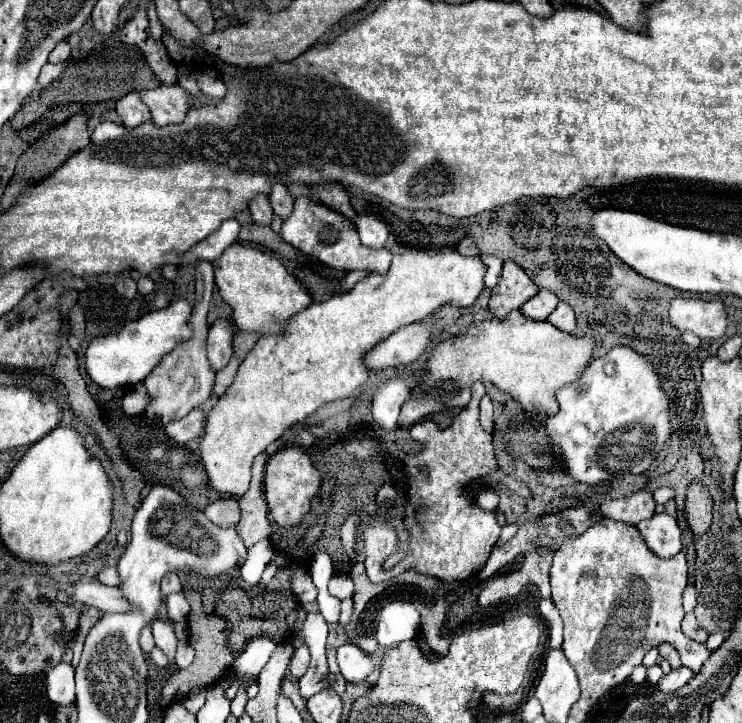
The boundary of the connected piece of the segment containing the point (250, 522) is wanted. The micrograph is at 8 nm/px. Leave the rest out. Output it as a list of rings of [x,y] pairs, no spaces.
[[[266,455],[256,457],[254,467],[252,467],[250,489],[240,497],[242,519],[236,527],[236,531],[246,547],[256,545],[260,539],[266,539],[272,533],[272,527],[268,521],[268,505],[266,505],[264,493],[262,493],[264,465],[266,465]]]

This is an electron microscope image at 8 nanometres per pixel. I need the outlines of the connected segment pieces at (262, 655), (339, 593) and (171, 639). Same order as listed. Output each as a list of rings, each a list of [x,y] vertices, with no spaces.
[[[254,637],[246,649],[238,655],[238,661],[234,663],[234,673],[238,677],[254,677],[258,675],[266,661],[270,659],[270,655],[280,647],[280,643],[276,639],[270,637]]]
[[[334,575],[330,579],[328,589],[330,589],[330,595],[334,595],[338,599],[344,599],[344,597],[350,597],[354,593],[354,583],[348,575]]]
[[[154,619],[152,621],[152,635],[156,641],[156,647],[160,647],[170,661],[174,661],[174,653],[176,653],[176,631],[174,625],[170,621],[164,619]]]

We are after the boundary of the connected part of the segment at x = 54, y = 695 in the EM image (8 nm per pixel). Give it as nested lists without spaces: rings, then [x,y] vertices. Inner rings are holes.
[[[58,663],[46,669],[46,693],[56,705],[74,701],[74,667],[70,663]]]

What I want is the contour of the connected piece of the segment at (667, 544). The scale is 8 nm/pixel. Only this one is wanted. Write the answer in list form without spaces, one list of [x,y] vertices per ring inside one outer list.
[[[662,513],[650,519],[644,519],[636,525],[648,549],[658,557],[672,557],[682,549],[680,527],[674,517]]]

